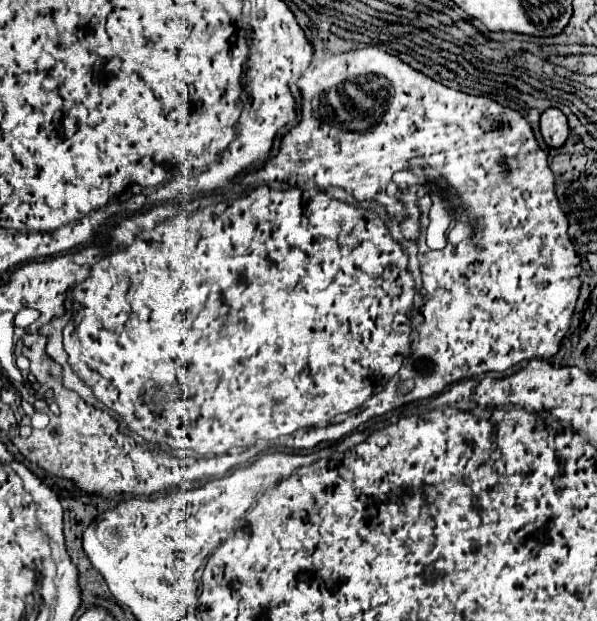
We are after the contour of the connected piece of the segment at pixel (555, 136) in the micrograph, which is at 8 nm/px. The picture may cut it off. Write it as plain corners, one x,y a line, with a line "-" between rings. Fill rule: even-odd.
546,109
540,117
540,133
548,147
562,147
570,135
570,127
564,113
560,109

